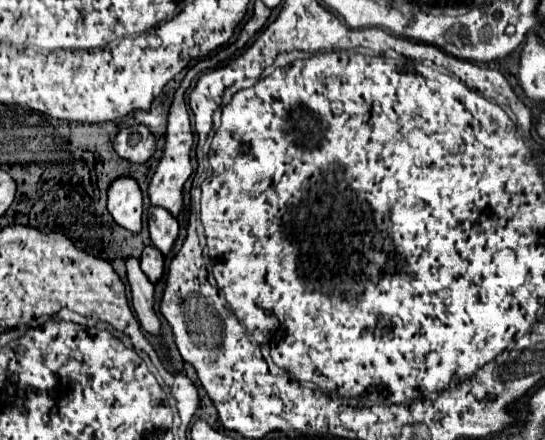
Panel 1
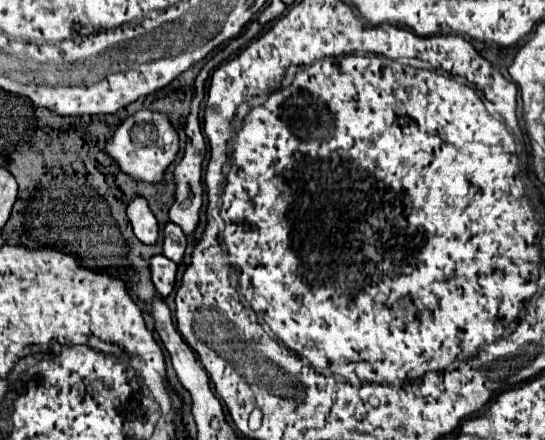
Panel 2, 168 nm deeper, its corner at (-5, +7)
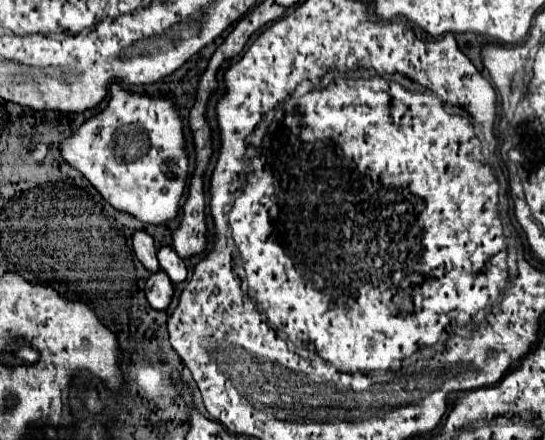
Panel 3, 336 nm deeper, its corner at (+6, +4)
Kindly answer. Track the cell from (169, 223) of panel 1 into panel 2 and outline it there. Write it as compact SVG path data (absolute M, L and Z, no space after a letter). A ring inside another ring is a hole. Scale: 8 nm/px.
M171 223L165 225L163 235L165 235L165 239L163 239L163 255L179 265L183 261L185 249L187 249L187 237L181 233L179 227L175 227Z

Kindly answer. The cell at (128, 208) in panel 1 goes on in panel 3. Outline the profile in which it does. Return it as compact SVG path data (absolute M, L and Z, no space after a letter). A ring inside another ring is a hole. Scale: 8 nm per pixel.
M136 230L132 234L132 246L134 246L134 252L136 252L136 258L150 270L150 272L156 272L160 266L158 266L158 260L156 260L156 246L154 246L154 240L152 236L146 232L146 230Z

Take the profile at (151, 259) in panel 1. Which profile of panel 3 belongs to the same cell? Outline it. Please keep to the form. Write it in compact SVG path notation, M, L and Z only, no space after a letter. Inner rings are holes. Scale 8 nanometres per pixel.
M164 270L152 272L146 282L146 298L148 298L150 306L156 310L168 308L172 294L174 294L174 288L172 288L168 274Z

